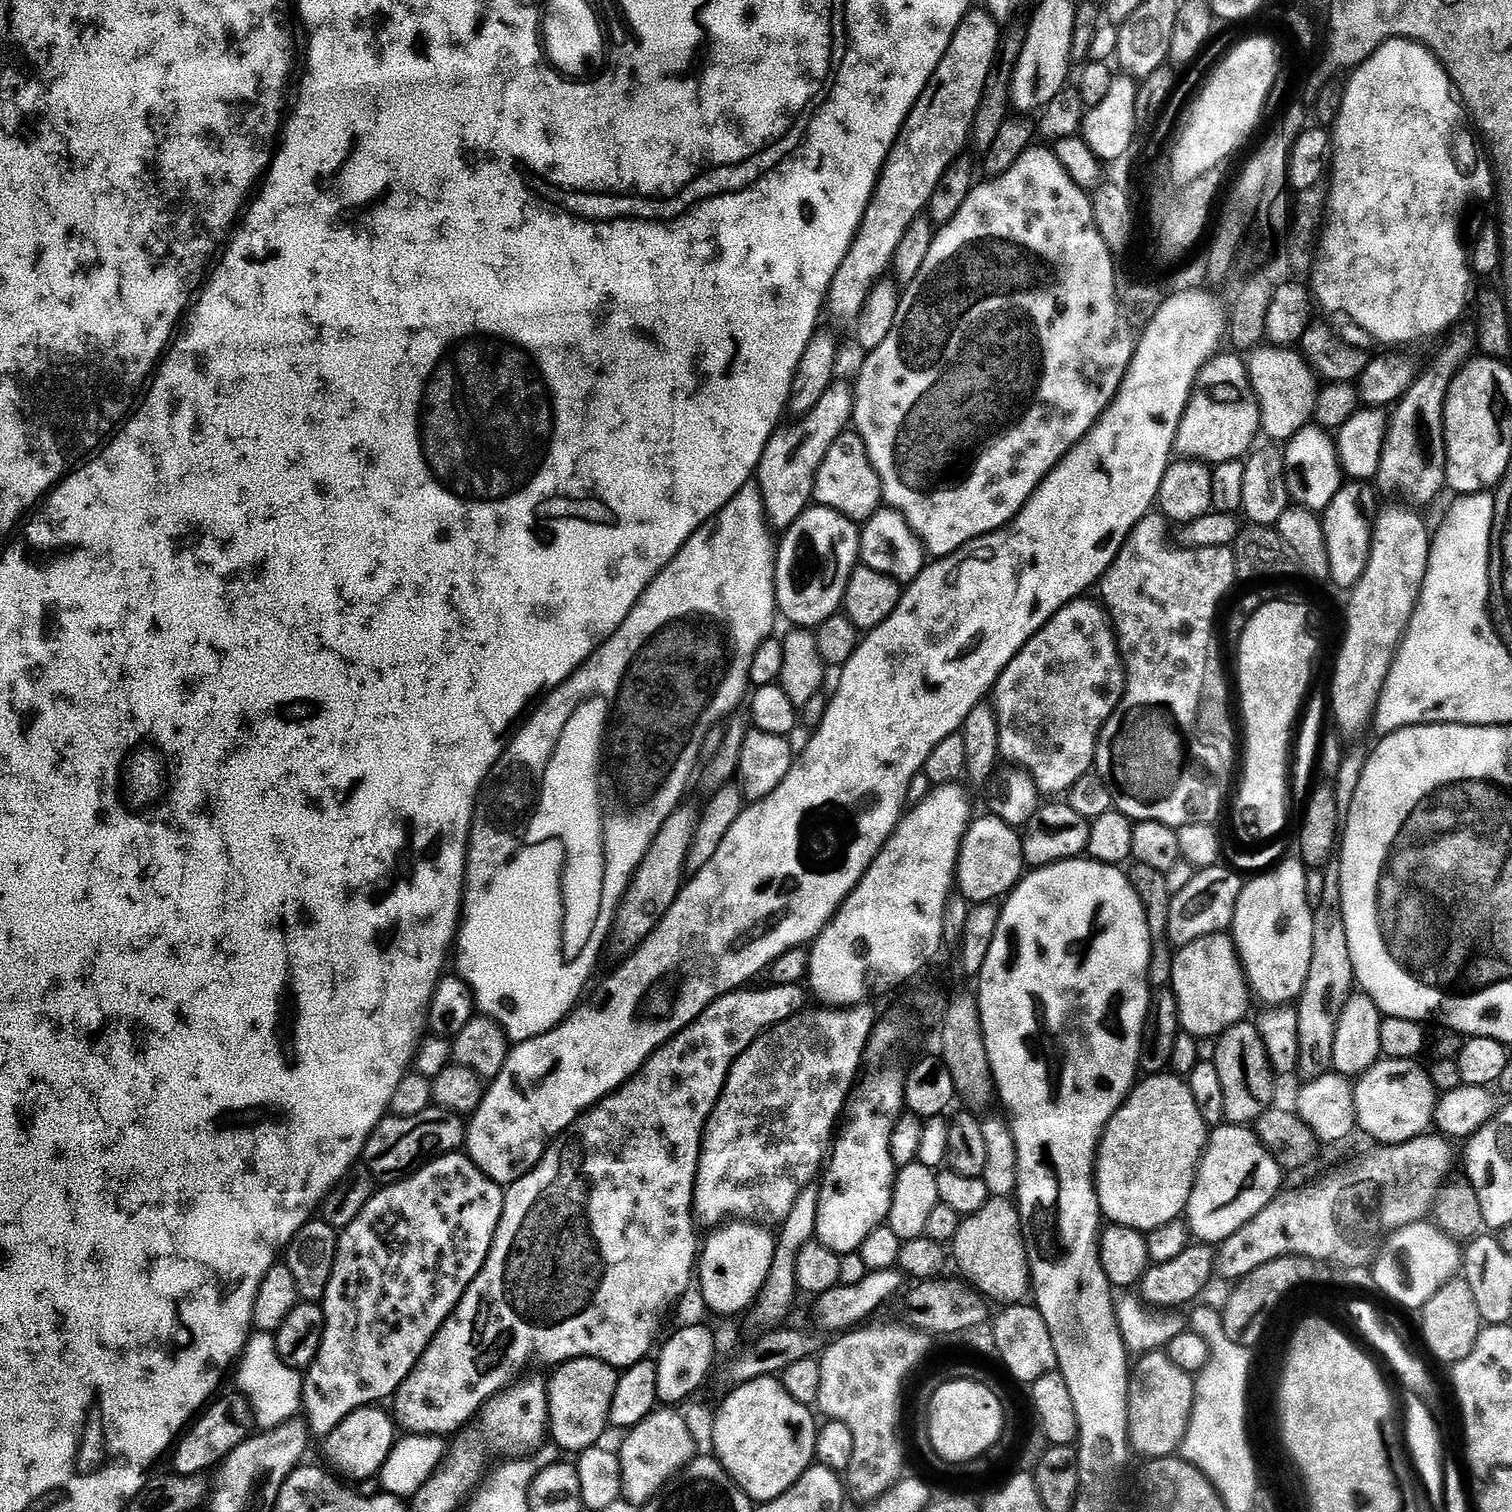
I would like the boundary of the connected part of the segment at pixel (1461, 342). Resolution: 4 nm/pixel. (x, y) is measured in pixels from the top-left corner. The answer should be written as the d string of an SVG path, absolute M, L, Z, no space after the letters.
M1471 331L1455 332L1447 337L1448 345L1441 350L1428 370L1413 381L1408 392L1401 397L1390 414L1384 452L1381 454L1380 468L1374 480L1381 493L1384 491L1386 495L1396 499L1393 501L1403 502L1408 506L1428 504L1446 488L1448 478L1448 455L1444 437L1446 398L1450 382L1459 374L1461 368L1473 359L1478 348L1477 337Z

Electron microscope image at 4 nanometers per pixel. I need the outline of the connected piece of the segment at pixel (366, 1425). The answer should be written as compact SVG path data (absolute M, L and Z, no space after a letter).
M380 1406L359 1408L356 1412L351 1412L329 1436L323 1437L324 1456L329 1460L327 1463L341 1477L352 1481L368 1480L371 1476L376 1478L381 1475L383 1466L398 1441L397 1425L393 1417L382 1409Z

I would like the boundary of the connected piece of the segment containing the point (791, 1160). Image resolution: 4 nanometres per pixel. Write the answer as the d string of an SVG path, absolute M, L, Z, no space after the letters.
M865 1002L855 1006L808 1006L766 1029L733 1062L717 1105L704 1127L704 1144L700 1148L692 1206L703 1227L705 1224L709 1230L716 1230L733 1218L761 1226L780 1226L794 1210L799 1196L812 1184L811 1180L821 1175L838 1128L836 1119L845 1111L861 1075L868 1040L878 1021L878 1014L870 1005Z

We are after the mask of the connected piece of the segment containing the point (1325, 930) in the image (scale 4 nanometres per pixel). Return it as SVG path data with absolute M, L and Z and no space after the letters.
M1330 868L1323 875L1321 907L1319 904L1315 909L1314 958L1311 959L1304 992L1296 1002L1300 1050L1298 1069L1305 1081L1315 1080L1332 1068L1337 1025L1347 1004L1347 996L1353 993L1356 984L1342 910L1341 872L1338 868Z

